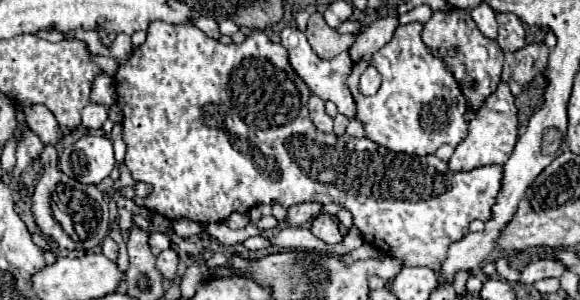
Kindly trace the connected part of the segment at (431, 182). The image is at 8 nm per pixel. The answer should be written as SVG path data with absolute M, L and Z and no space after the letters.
M152 22L152 26L148 28L146 42L142 46L134 48L128 62L120 64L114 78L116 78L118 106L124 112L124 122L122 122L122 138L126 142L124 164L130 170L134 180L144 180L154 186L154 192L148 198L138 198L134 194L132 186L124 188L124 196L132 198L138 206L144 206L156 214L162 214L168 220L188 218L188 220L194 220L200 224L212 224L212 222L224 222L232 212L248 212L250 208L254 208L258 204L272 204L274 200L284 208L290 208L290 206L302 204L302 202L320 202L320 204L334 202L334 204L340 204L342 208L352 212L354 226L362 232L362 236L368 244L380 248L388 256L400 258L404 262L404 266L426 266L426 268L432 268L434 272L438 272L446 258L448 246L468 234L468 224L476 218L486 222L492 216L492 204L494 204L494 200L500 192L500 186L502 186L502 166L482 166L482 168L476 168L470 172L454 172L452 174L452 170L436 156L424 156L424 158L410 156L410 154L392 152L388 148L382 148L368 138L352 138L348 134L336 136L336 134L324 134L324 132L316 130L316 126L312 124L312 120L308 116L308 108L306 108L308 98L310 98L308 86L292 70L292 66L288 62L286 48L282 44L274 44L260 30L250 32L242 44L226 46L226 44L206 36L200 28L196 28L192 24L172 26L166 22Z

